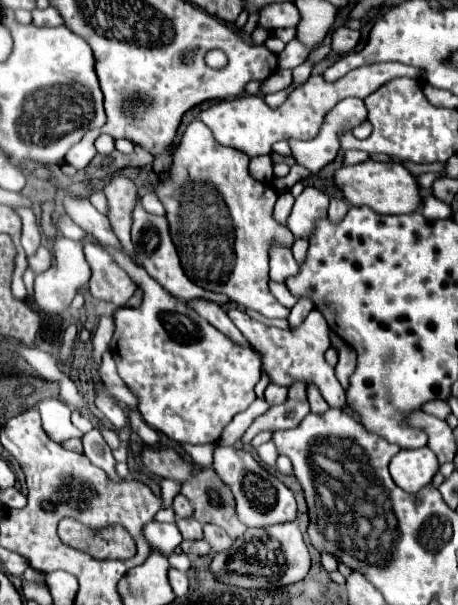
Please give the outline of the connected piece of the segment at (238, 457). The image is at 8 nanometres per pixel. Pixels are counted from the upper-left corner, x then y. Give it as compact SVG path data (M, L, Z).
M215 444L213 470L231 488L237 504L237 516L245 526L267 528L273 524L293 522L297 518L297 504L295 504L293 492L283 482L279 482L273 474L261 468L249 452L239 450L235 446Z

